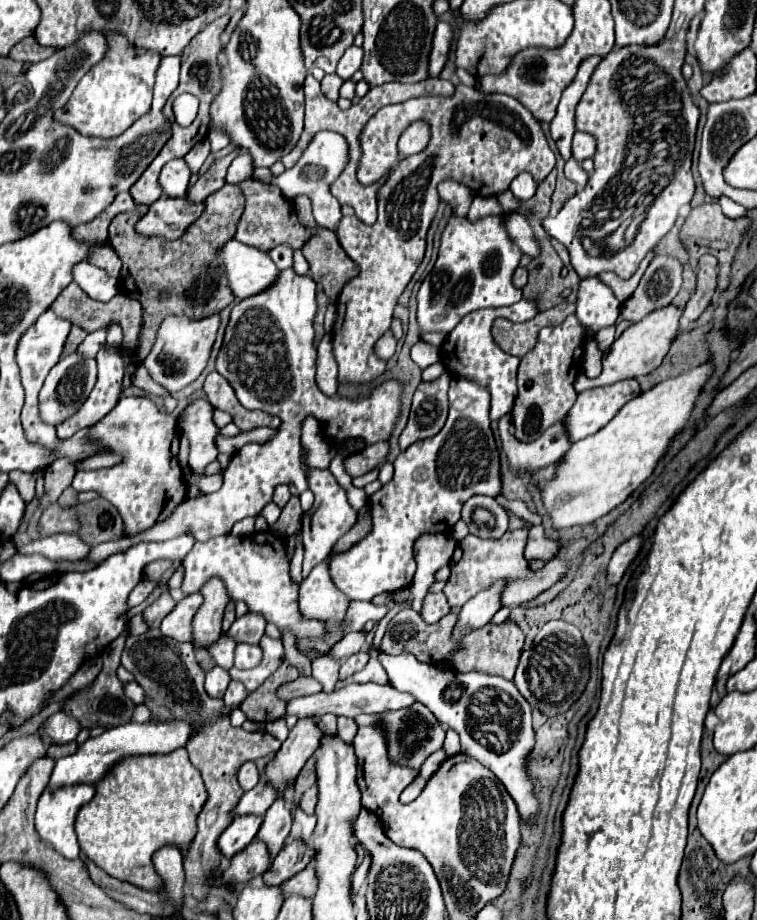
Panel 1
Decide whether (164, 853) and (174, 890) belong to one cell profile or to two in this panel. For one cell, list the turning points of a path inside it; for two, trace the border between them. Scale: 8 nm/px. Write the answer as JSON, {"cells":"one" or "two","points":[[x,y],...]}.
{"cells":"one","points":[[172,872]]}

